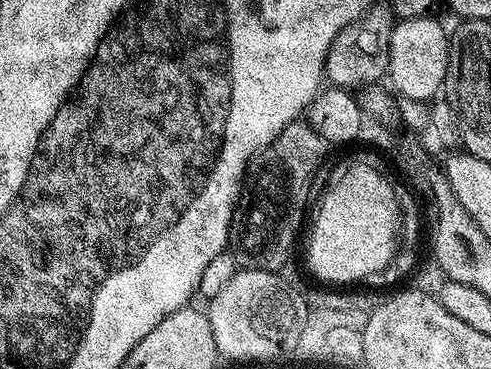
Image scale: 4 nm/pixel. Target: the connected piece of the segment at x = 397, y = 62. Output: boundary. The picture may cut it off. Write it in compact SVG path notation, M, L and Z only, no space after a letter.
M434 16L403 18L395 21L390 45L390 68L388 82L395 86L397 93L412 100L425 102L446 85L448 60L450 59L450 34Z

